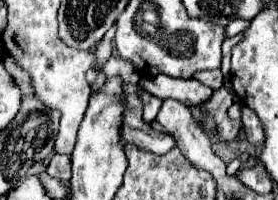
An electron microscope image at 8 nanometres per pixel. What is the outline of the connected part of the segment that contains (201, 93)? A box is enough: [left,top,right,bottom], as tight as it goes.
[139,75,213,107]

